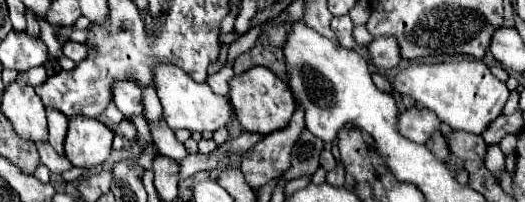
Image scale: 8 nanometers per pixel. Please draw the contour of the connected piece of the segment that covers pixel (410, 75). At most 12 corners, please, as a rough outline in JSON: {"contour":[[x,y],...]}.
{"contour":[[483,61],[411,63],[393,87],[481,135],[509,97]]}

